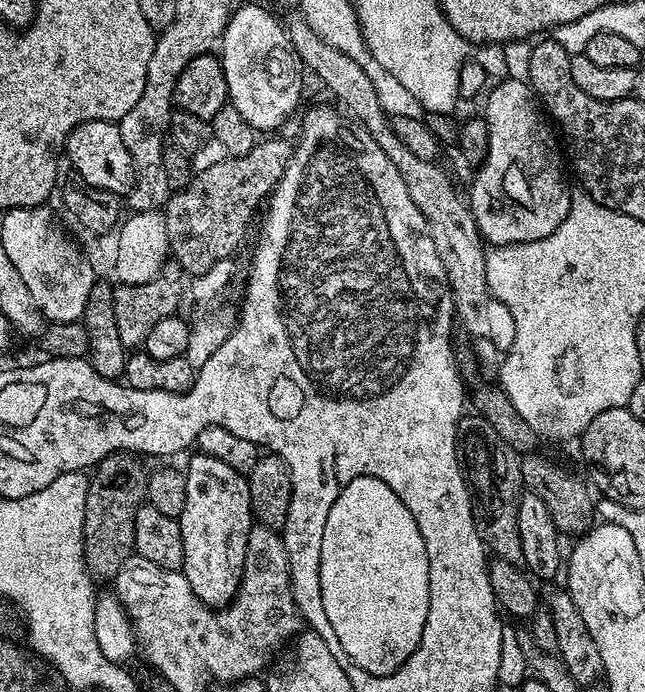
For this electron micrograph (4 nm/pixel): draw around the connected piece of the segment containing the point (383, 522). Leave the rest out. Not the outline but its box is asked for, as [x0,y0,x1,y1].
[319,476,429,676]

